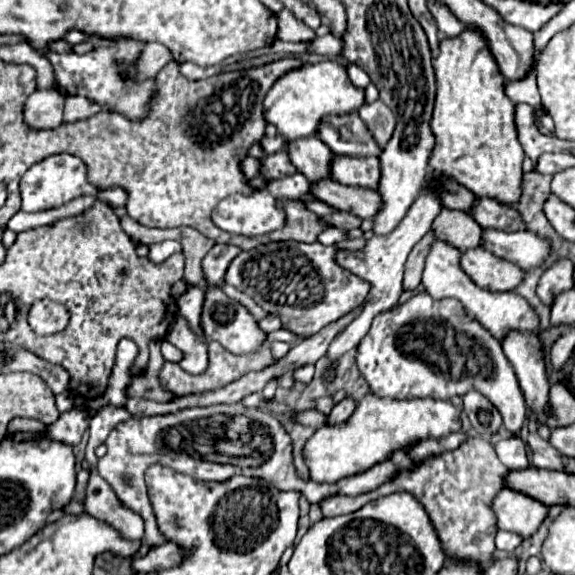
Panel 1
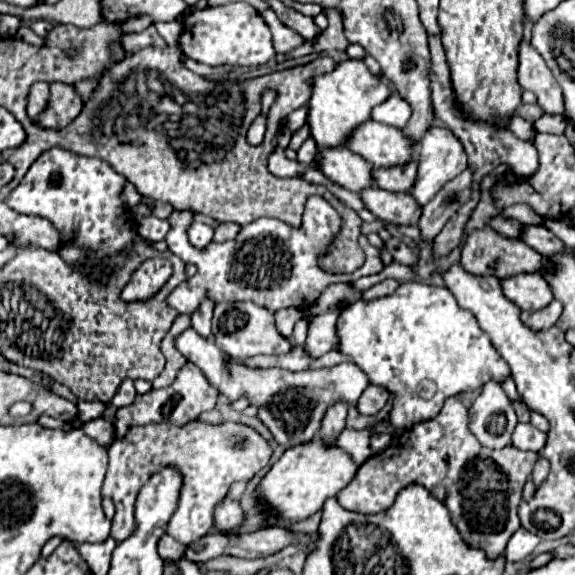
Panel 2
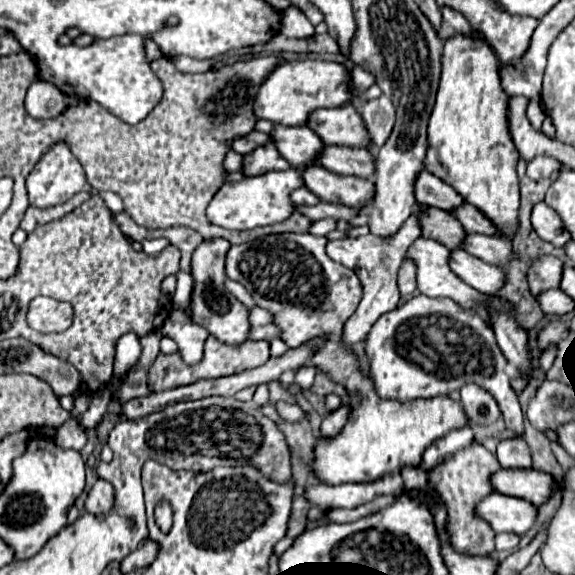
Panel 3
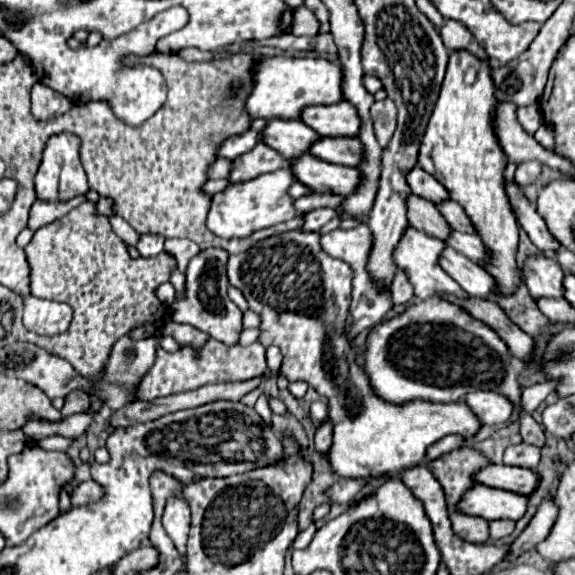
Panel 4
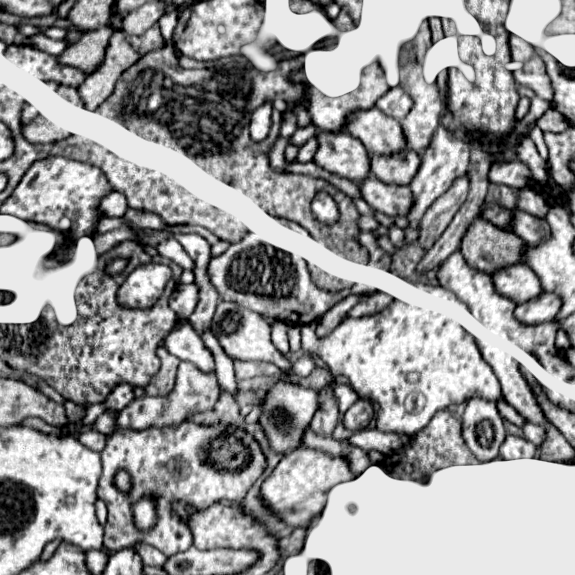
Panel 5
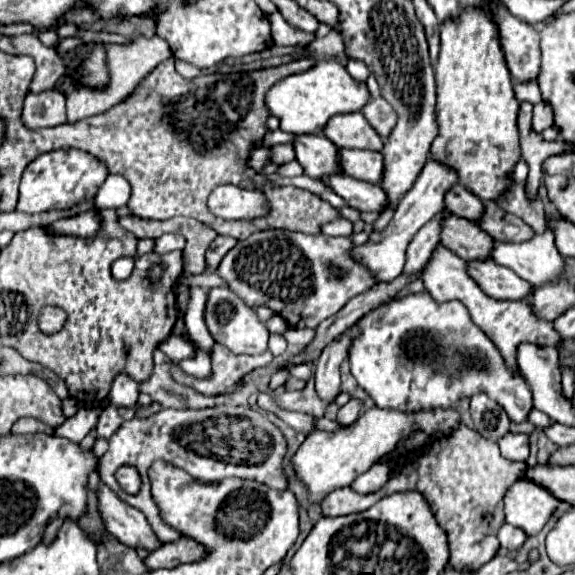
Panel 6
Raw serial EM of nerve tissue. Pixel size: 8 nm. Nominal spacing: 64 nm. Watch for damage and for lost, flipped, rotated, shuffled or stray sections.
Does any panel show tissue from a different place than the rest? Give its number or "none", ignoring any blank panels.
none

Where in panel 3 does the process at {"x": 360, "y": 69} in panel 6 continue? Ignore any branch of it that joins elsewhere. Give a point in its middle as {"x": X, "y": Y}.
{"x": 362, "y": 80}

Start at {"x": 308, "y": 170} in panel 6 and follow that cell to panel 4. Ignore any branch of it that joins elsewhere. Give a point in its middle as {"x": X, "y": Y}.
{"x": 291, "y": 138}

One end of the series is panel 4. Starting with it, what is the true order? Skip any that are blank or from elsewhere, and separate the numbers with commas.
4, 3, 1, 6, 5, 2

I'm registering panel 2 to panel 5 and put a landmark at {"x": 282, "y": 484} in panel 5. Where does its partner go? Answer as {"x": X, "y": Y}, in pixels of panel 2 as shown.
{"x": 293, "y": 470}

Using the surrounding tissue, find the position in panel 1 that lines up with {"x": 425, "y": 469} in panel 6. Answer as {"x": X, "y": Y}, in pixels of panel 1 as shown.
{"x": 422, "y": 467}

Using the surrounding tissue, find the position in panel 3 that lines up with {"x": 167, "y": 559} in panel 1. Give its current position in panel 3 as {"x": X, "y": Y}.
{"x": 158, "y": 552}

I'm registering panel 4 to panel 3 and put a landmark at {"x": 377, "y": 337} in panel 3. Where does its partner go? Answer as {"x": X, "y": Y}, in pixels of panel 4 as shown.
{"x": 367, "y": 341}

